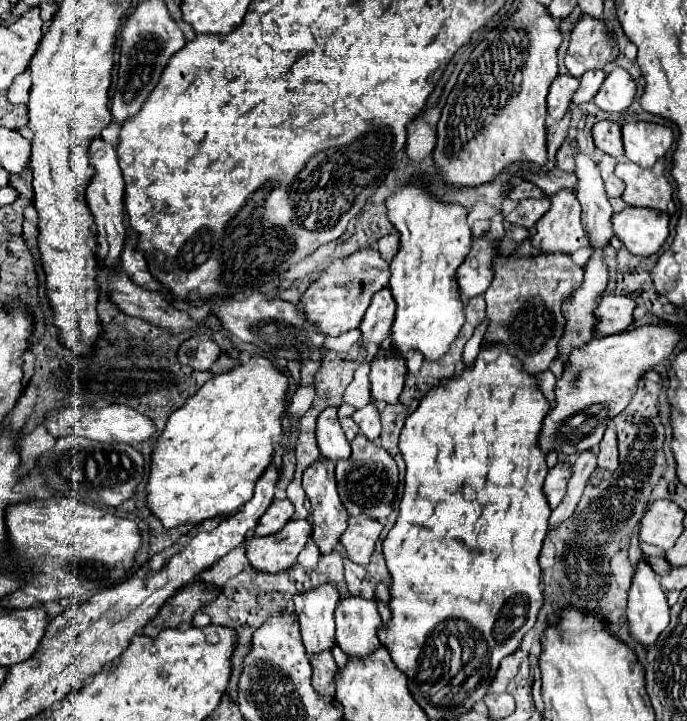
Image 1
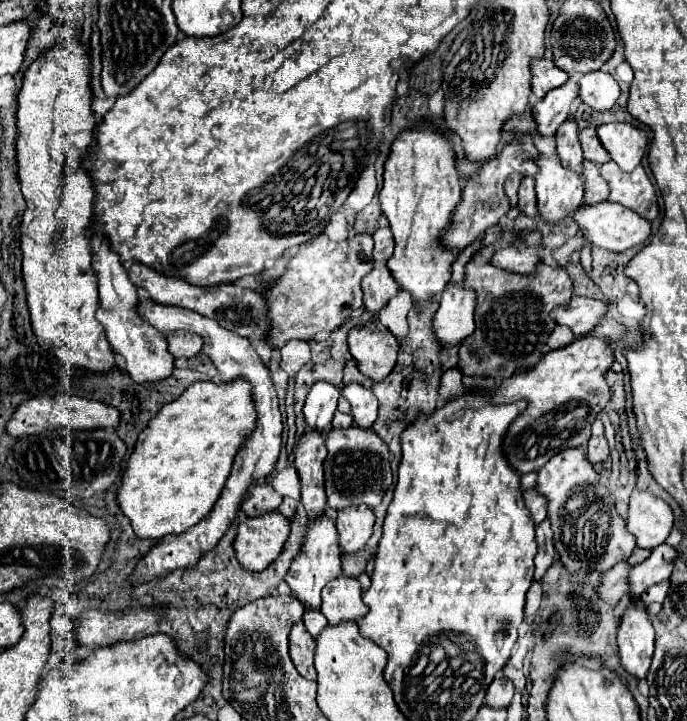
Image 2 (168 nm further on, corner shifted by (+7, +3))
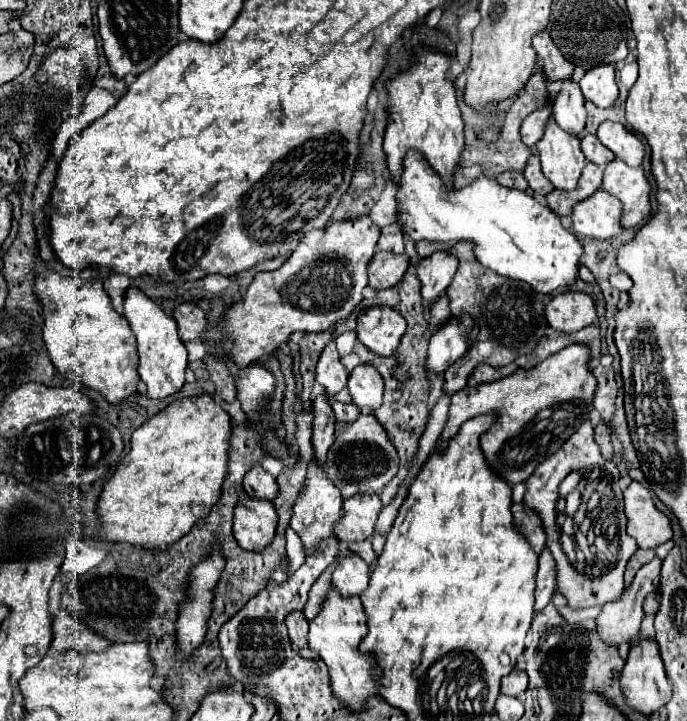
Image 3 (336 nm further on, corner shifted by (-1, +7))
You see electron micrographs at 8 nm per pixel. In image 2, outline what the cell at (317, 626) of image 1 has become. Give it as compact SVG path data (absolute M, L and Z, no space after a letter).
M323 512L321 518L309 520L305 538L301 542L301 554L297 558L293 558L293 562L291 562L289 570L287 570L285 582L289 584L291 592L305 606L319 608L321 606L321 588L327 582L335 580L339 574L341 574L341 550L339 550L339 536L337 536L335 520L327 512Z

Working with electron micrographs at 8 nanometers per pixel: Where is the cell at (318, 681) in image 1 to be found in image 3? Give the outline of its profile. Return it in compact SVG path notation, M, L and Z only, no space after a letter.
M291 612L287 616L287 628L289 628L289 638L291 638L291 644L293 644L293 650L307 658L307 660L317 660L319 656L309 650L307 646L307 632L309 632L309 620L303 616L303 612Z

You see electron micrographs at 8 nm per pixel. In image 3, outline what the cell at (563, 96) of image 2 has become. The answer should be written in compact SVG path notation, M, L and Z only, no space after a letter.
M549 98L547 100L547 104L543 104L541 108L537 108L535 112L531 112L527 118L525 118L525 122L523 122L523 126L521 126L521 138L523 138L523 142L527 144L527 146L535 146L541 138L543 138L543 132L545 132L545 126L547 126L547 122L551 120L551 112L553 110L553 98Z

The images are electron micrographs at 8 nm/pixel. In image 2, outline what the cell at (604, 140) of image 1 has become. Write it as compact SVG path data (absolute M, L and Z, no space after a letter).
M585 128L579 132L579 142L581 142L581 148L583 148L583 158L585 160L591 160L591 162L597 162L597 164L605 164L609 162L609 154L607 150L603 150L597 134L595 134L595 128Z

